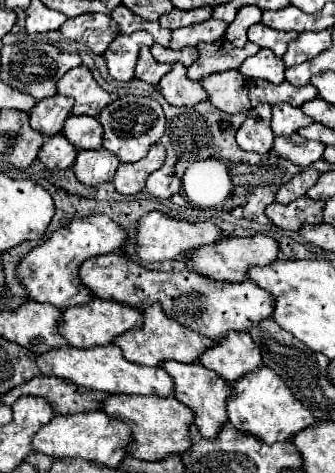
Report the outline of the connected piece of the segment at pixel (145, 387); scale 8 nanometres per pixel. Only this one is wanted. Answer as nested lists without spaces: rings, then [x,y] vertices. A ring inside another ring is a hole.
[[[103,345],[95,349],[75,349],[63,347],[49,351],[37,357],[37,367],[43,375],[55,375],[65,381],[71,381],[79,387],[103,391],[103,393],[117,393],[117,395],[155,395],[155,397],[171,397],[175,393],[175,383],[171,375],[161,367],[143,367],[131,363],[123,357],[117,345]]]

